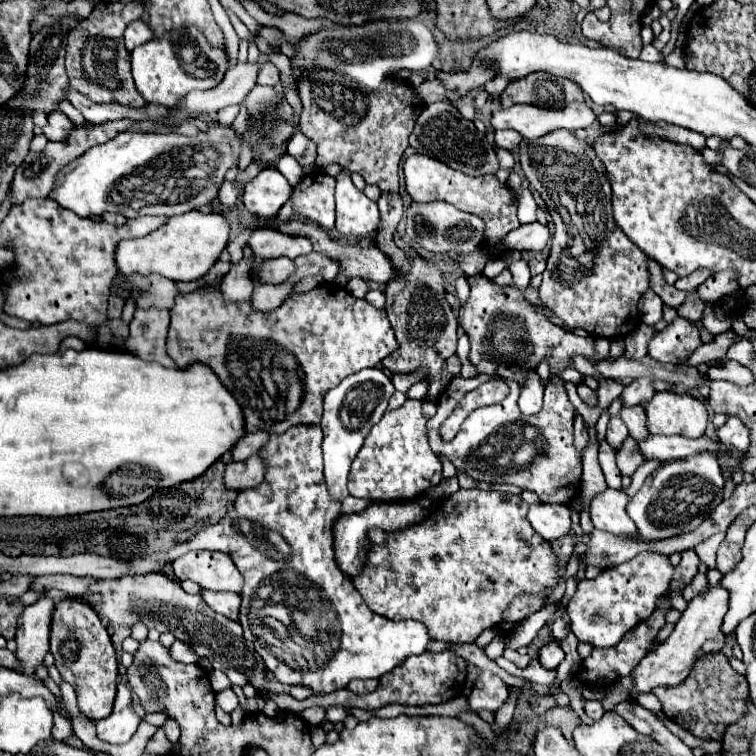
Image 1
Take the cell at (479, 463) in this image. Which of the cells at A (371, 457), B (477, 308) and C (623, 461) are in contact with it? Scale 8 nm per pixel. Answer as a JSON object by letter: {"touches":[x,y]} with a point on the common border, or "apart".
{"A":{"touches":[428,439]},"B":{"touches":[515,380]},"C":"apart"}

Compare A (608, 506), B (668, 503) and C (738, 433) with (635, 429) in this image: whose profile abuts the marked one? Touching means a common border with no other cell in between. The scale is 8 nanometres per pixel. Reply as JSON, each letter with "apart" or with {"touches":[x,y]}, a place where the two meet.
{"A":"apart","B":"apart","C":"apart"}

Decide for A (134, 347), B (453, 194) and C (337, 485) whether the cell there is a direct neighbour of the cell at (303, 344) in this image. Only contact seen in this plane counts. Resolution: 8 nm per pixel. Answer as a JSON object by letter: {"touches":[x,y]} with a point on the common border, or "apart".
{"A":{"touches":[166,340]},"B":"apart","C":{"touches":[338,384]}}

